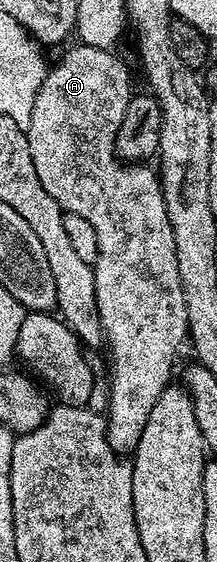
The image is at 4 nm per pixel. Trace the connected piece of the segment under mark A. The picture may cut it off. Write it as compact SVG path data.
M84 45L77 47L68 46L59 64L48 70L45 81L33 101L33 113L29 117L29 125L26 127L27 140L29 141L29 157L33 157L33 169L37 169L37 177L49 193L59 202L64 211L72 211L80 217L85 217L89 225L93 225L93 233L97 233L97 261L93 264L95 269L95 292L97 293L97 313L101 317L101 329L105 340L106 350L111 350L111 392L108 393L107 411L107 440L114 451L120 453L134 452L137 441L141 441L141 429L145 429L145 421L149 421L149 413L153 405L157 405L157 397L172 382L171 370L175 367L175 358L179 355L179 346L185 343L187 334L187 314L185 313L185 293L181 289L181 273L177 273L177 245L173 241L173 225L169 225L169 217L165 213L165 197L159 184L159 176L154 166L132 165L123 162L115 154L115 138L117 129L121 125L121 117L125 113L125 105L129 105L133 94L131 88L131 75L127 67L114 54L114 50L105 48L91 48Z

